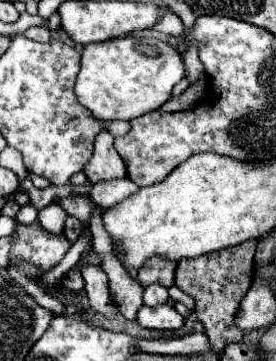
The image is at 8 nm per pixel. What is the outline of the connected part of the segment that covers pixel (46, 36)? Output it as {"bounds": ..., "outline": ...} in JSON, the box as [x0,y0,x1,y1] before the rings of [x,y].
{"bounds":[23,27,51,43],"outline":[[[31,27],[23,33],[23,37],[29,37],[31,41],[39,41],[39,43],[49,43],[51,41],[51,33],[47,27]]]}

